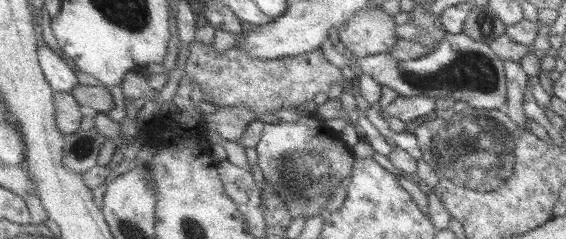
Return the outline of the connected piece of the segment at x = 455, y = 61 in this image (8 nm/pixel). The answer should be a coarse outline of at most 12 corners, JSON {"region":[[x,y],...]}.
{"region":[[447,32],[417,60],[361,58],[327,40],[327,60],[404,97],[452,96],[506,109],[506,64],[491,45]]}

